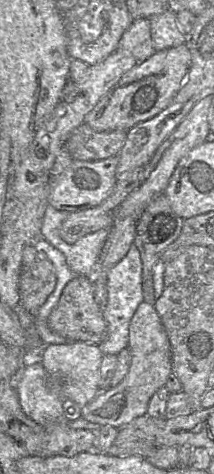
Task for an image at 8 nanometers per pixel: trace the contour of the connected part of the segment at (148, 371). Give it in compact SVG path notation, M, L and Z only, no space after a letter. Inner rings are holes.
M142 301L129 325L127 349L131 363L124 379L115 387L100 391L95 398L82 407L83 419L100 426L120 429L134 419L147 415L148 403L153 394L164 387L172 373L169 339L154 305Z

